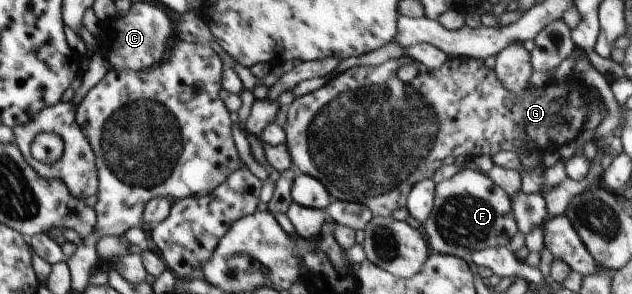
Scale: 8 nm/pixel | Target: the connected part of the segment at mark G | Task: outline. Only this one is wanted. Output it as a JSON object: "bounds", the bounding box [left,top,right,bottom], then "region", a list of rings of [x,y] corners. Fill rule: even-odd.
{"bounds":[283,55,593,217],"region":[[[408,55],[401,56],[388,61],[378,66],[365,65],[352,67],[344,73],[339,74],[336,78],[311,93],[301,97],[296,97],[294,102],[289,106],[287,124],[283,128],[287,136],[286,144],[289,148],[289,153],[294,166],[299,168],[301,173],[313,176],[319,180],[328,190],[332,198],[339,201],[348,201],[353,203],[364,203],[371,211],[373,216],[392,217],[394,212],[407,206],[407,198],[412,190],[412,187],[424,179],[432,179],[434,172],[443,164],[442,160],[448,156],[464,156],[473,158],[488,154],[493,157],[500,151],[514,151],[519,155],[527,151],[538,151],[540,154],[547,152],[558,152],[564,144],[576,140],[578,134],[584,130],[583,125],[587,115],[589,114],[589,104],[593,100],[587,85],[581,84],[580,81],[574,78],[567,78],[565,81],[549,81],[543,87],[526,88],[523,95],[515,95],[510,92],[498,78],[496,71],[486,67],[483,60],[475,58],[448,57],[447,61],[440,68],[430,70],[423,64],[416,62],[415,67],[418,74],[411,80],[410,84],[406,84],[398,78],[398,69],[401,65],[409,65],[414,62]]]}

